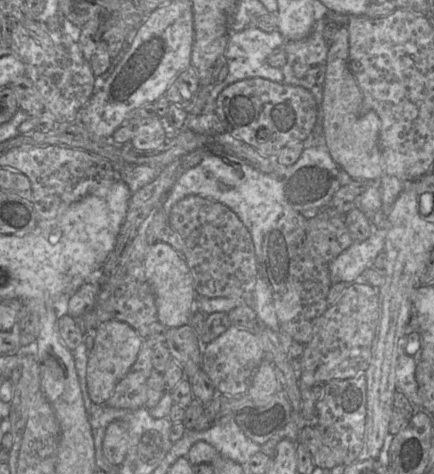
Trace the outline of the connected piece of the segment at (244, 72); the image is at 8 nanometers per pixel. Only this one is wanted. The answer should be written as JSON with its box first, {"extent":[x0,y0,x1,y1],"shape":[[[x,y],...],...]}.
{"extent":[210,27,287,97],"shape":[[[247,27],[239,32],[231,32],[228,46],[224,53],[228,65],[226,78],[210,88],[210,95],[217,97],[228,85],[249,78],[264,78],[277,83],[283,83],[284,76],[280,68],[268,64],[268,56],[274,49],[283,47],[287,40],[279,31],[264,32],[257,27]]]}

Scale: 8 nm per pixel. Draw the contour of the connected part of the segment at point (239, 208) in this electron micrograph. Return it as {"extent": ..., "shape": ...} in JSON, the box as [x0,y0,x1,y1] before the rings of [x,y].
{"extent":[161,143,353,333],"shape":[[[324,143],[305,148],[292,166],[282,166],[274,161],[274,169],[269,174],[225,151],[211,151],[206,152],[197,165],[185,170],[176,179],[162,198],[161,204],[168,216],[173,205],[179,200],[188,195],[198,195],[222,203],[237,215],[251,235],[257,261],[258,275],[252,292],[252,308],[263,326],[278,333],[280,325],[270,287],[260,275],[263,239],[266,233],[275,227],[283,211],[294,209],[310,218],[329,206],[334,193],[352,180],[353,178],[334,162]]]}

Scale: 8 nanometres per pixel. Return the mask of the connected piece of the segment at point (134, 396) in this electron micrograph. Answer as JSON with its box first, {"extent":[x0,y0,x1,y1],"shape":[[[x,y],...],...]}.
{"extent":[106,343,153,410],"shape":[[[153,343],[142,344],[135,363],[128,373],[116,384],[106,406],[115,409],[137,410],[145,407],[147,400],[147,380],[153,370]]]}

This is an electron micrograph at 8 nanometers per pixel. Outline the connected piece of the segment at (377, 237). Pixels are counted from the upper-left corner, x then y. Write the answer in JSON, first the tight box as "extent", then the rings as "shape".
{"extent":[328,232,385,284],"shape":[[[373,232],[368,239],[354,242],[330,261],[328,266],[332,284],[354,283],[365,270],[374,268],[377,255],[384,251],[385,233]]]}

